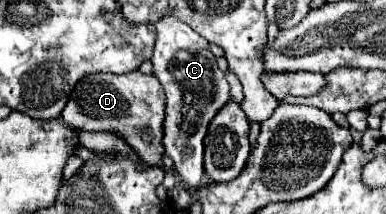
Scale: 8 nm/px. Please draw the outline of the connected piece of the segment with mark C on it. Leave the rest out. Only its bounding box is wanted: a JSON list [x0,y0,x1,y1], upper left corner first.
[150,16,230,190]

